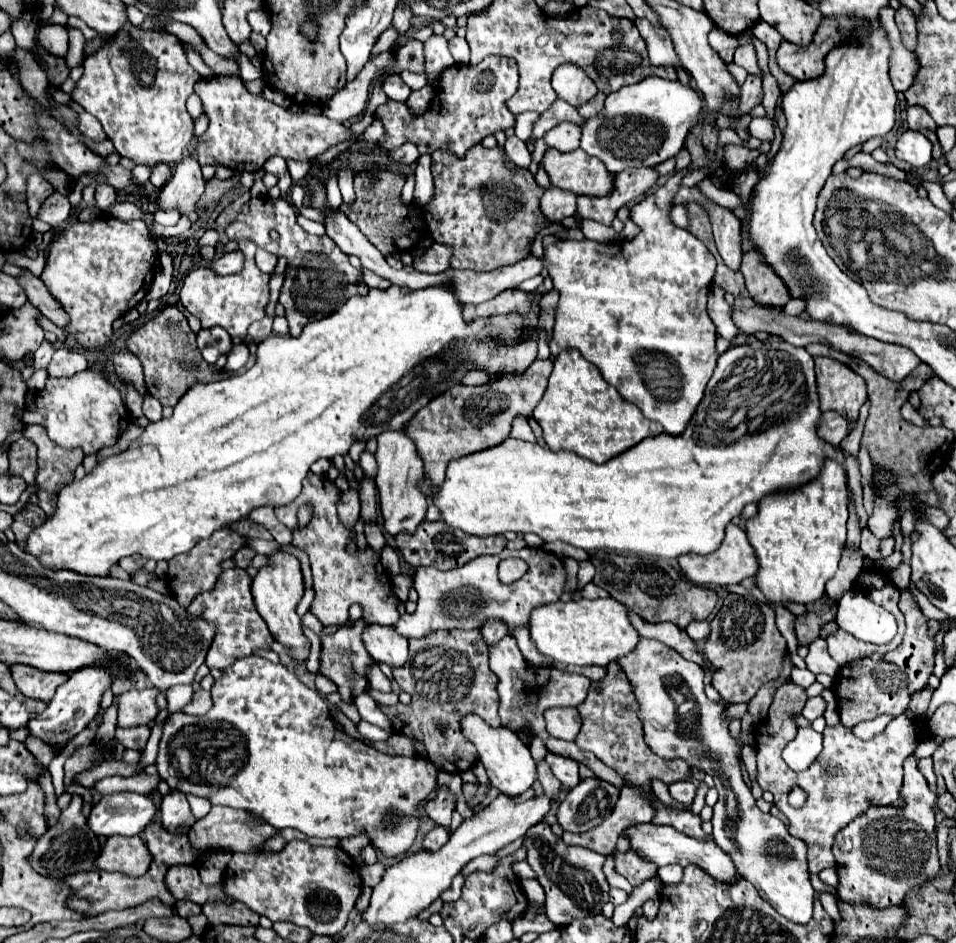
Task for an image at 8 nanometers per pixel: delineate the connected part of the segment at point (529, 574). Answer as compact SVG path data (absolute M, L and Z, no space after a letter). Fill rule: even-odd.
M505 548L497 556L481 556L449 572L437 570L433 566L417 568L413 580L415 590L419 590L417 610L413 614L403 614L399 622L393 624L393 630L399 630L399 634L405 638L423 638L437 630L479 630L479 626L485 626L487 618L497 618L509 626L509 636L513 636L515 628L529 628L531 610L561 598L565 592L565 582L567 574L563 562L553 552L543 548ZM509 556L523 558L529 568L521 580L503 584L497 578L497 564Z

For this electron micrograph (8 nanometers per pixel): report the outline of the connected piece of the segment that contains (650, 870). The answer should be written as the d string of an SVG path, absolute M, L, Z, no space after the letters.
M629 850L625 854L615 854L615 870L623 874L633 888L641 886L645 880L657 874L657 866L653 862L645 862L637 852Z

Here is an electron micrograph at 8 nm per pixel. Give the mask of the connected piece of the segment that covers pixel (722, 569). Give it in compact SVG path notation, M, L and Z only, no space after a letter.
M729 524L725 528L725 540L721 542L721 546L707 554L707 556L699 556L699 554L681 554L677 558L683 574L687 576L687 580L691 580L693 584L707 584L707 586L725 586L725 584L739 584L743 578L755 576L757 572L757 558L755 552L751 548L751 544L747 542L745 530L741 530L735 524Z

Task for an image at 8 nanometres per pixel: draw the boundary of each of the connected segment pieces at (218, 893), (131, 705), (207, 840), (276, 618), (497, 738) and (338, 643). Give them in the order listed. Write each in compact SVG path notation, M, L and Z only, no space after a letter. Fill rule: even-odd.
M171 866L165 874L165 884L167 884L167 890L171 890L175 900L191 900L197 904L229 900L223 894L221 884L205 886L195 866Z
M157 688L129 690L119 696L119 728L135 728L151 724L157 714Z
M213 806L211 812L197 820L191 830L187 832L189 842L195 850L197 856L205 854L207 850L231 850L231 852L257 852L261 850L263 842L267 842L269 838L273 838L273 834L277 834L279 830L275 830L273 826L269 826L267 822L259 822L255 820L253 814L245 812L245 810L237 810L237 808L227 808L227 806Z
M275 550L267 556L267 564L259 568L257 576L253 578L251 584L251 594L255 600L255 606L261 614L261 618L267 622L269 632L273 636L273 640L285 644L291 648L289 656L295 660L305 660L309 656L309 640L303 636L301 626L299 626L299 616L295 614L295 606L303 596L303 576L301 576L301 568L299 568L299 560L285 552L285 550Z
M467 714L461 720L461 732L465 734L465 738L469 738L469 742L473 742L473 746L479 752L479 760L483 762L489 782L491 786L495 786L499 792L509 794L509 796L519 796L523 794L527 788L533 786L533 782L537 780L537 772L535 772L535 760L531 758L529 748L523 744L523 740L511 732L509 728L491 728L483 718L477 718L477 714Z
M363 618L357 622L345 622L341 624L333 634L327 634L321 638L321 652L319 652L319 674L329 678L331 682L337 684L341 700L345 704L351 704L359 694L367 692L369 686L369 678L367 678L367 668L369 666L379 666L377 660L369 658L369 652L365 650L365 646L361 644L361 634L365 632L365 628L371 626L369 622L365 622Z

